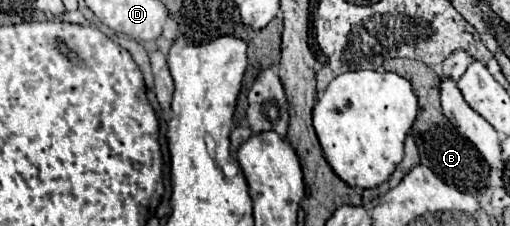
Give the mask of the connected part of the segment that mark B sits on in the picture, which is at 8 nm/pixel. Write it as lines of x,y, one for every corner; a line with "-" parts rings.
387,58
383,62
383,68
389,72
395,72
403,78
407,78
413,86
413,92
417,94
419,100
419,114
417,114
417,124
413,124
411,134
415,136
415,144
419,148
421,164
425,164
425,158
429,160
429,168
447,184
459,188
461,192
469,194
479,194
485,190
487,178
489,178
489,166
477,152
477,148
457,132
457,128
445,120
439,104
439,88
437,88
437,72
431,70
427,64
411,58

